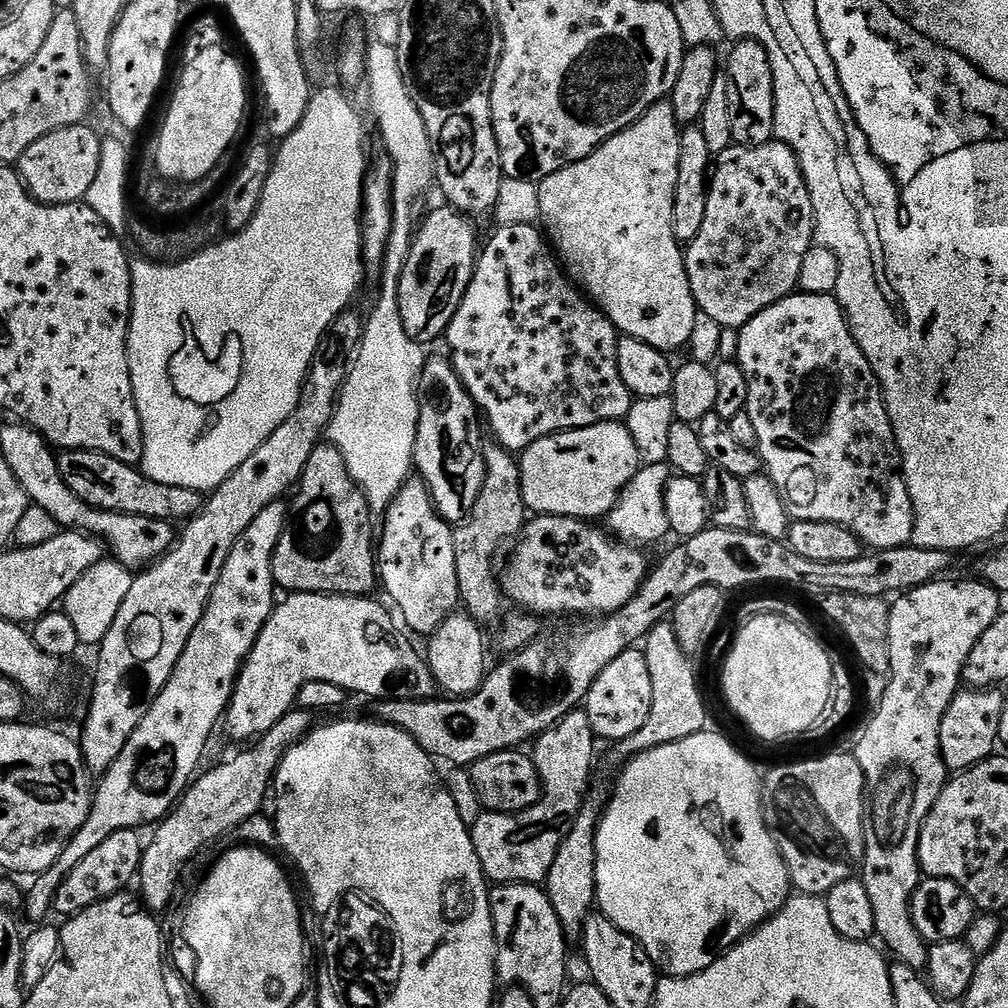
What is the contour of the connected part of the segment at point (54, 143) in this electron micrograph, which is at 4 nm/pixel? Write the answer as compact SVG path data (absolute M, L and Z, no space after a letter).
M81 122L54 130L38 138L38 142L34 142L20 155L18 161L20 179L39 204L78 204L87 197L94 177L98 174L98 162L102 162L102 136L94 129L87 128L88 126L87 123Z

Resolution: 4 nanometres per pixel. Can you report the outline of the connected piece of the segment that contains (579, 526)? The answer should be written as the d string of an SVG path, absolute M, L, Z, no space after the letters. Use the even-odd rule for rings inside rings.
M539 514L533 515L531 519L524 525L524 529L519 534L515 541L514 549L516 553L512 556L512 561L507 561L506 571L502 576L502 591L509 601L512 600L516 604L525 604L529 613L535 614L537 617L545 618L544 616L592 616L588 618L596 618L601 614L617 612L622 610L622 606L626 606L626 602L630 602L630 598L634 598L634 594L638 594L638 590L644 584L644 579L650 571L650 563L643 556L639 547L633 546L611 534L603 527L595 528L595 523L586 520L575 520L572 516L542 516Z

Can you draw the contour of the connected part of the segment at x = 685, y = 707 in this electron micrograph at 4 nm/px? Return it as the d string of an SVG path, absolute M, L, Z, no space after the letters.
M671 623L654 626L654 630L650 630L650 634L642 641L642 651L646 658L646 667L650 669L650 683L654 693L650 718L646 718L638 734L630 734L630 738L615 741L611 745L612 753L609 754L608 760L616 764L615 766L623 766L633 756L646 750L682 738L690 738L709 727L708 708L700 697L700 684L696 681L695 670L692 669L693 661L682 650L678 634L674 634Z

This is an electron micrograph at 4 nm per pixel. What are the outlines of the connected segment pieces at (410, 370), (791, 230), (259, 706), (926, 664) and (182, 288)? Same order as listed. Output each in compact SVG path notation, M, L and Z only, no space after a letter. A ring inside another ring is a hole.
M391 43L368 45L368 74L366 88L372 91L372 108L376 111L376 120L380 123L380 132L384 135L387 155L394 161L394 179L392 182L392 203L396 205L396 217L392 228L392 238L388 243L386 271L383 273L384 289L380 292L380 301L372 313L367 313L364 325L364 336L360 340L360 351L352 362L352 369L344 383L336 402L332 420L328 423L327 439L346 458L346 466L358 487L363 488L364 497L373 513L383 514L394 502L398 490L410 479L414 468L412 455L418 430L418 402L416 401L416 380L424 369L426 359L425 345L414 342L410 334L406 334L406 326L402 326L402 314L396 301L396 285L408 261L408 252L412 249L414 239L414 220L416 203L423 198L434 184L434 161L430 138L426 134L426 126L422 122L422 114L418 114L418 106L410 98L404 85L404 79L398 66L396 49Z
M741 40L731 47L728 60L726 56L726 75L733 145L715 153L706 198L706 219L698 238L687 245L684 265L697 309L714 318L721 328L739 330L750 322L750 318L762 314L762 310L774 306L774 302L782 302L782 298L799 289L798 274L802 274L806 250L810 250L814 243L816 219L796 152L788 144L764 144L774 136L774 78L770 58L756 40Z
M294 592L285 595L273 608L258 642L250 650L240 668L236 688L232 691L232 701L228 704L226 725L228 732L236 740L252 742L264 735L278 722L278 718L292 711L297 703L302 686L306 682L334 682L334 686L349 694L384 698L389 695L388 683L402 700L431 700L437 695L436 680L428 668L427 659L416 653L416 648L400 632L384 632L376 636L376 628L384 628L388 620L384 608L378 601L367 596L337 596L323 592Z
M941 578L924 584L921 588L911 588L903 593L888 614L888 645L890 646L890 675L888 689L876 708L876 713L868 720L868 725L860 732L854 755L858 766L864 771L866 789L866 811L864 814L864 858L862 879L866 894L874 906L874 926L879 943L889 953L893 952L899 963L923 973L928 967L927 940L918 934L912 921L910 906L912 895L922 879L918 858L918 838L928 812L938 802L945 784L950 779L950 769L944 765L940 753L940 727L942 718L956 697L962 684L964 667L970 658L970 650L986 634L990 622L1002 611L1001 593L991 584L976 580L948 580Z
M339 87L324 88L313 95L312 101L308 103L306 114L302 118L302 122L292 131L290 138L283 141L284 144L278 148L278 159L274 164L274 171L270 174L270 178L264 187L264 193L260 199L258 210L254 214L254 218L250 218L250 222L242 229L241 232L229 235L227 238L221 238L200 252L188 256L185 260L177 260L175 262L153 262L147 258L133 259L132 265L132 317L128 323L128 361L130 362L130 374L132 375L132 389L134 390L134 398L136 399L136 409L138 410L138 418L142 426L142 434L144 435L144 445L142 446L142 458L139 462L139 469L144 473L146 478L150 478L154 482L166 482L166 486L186 486L190 490L198 490L199 492L208 494L213 490L222 486L222 482L226 482L226 478L230 478L230 474L234 474L234 470L238 470L238 466L242 466L242 462L246 462L246 458L250 458L254 454L254 450L258 450L258 446L262 446L262 442L266 442L270 438L270 434L274 434L274 430L278 430L278 426L282 426L282 422L286 422L286 418L294 410L294 406L298 406L298 398L302 394L302 386L304 380L308 376L310 370L310 362L314 358L314 354L318 350L318 346L322 342L322 338L328 333L328 327L341 316L343 312L349 311L352 299L356 296L356 291L360 288L360 283L366 280L364 271L364 259L360 253L360 213L364 202L364 174L366 171L366 156L364 160L364 124L360 121L360 116L356 113L356 108L343 96L345 93Z

